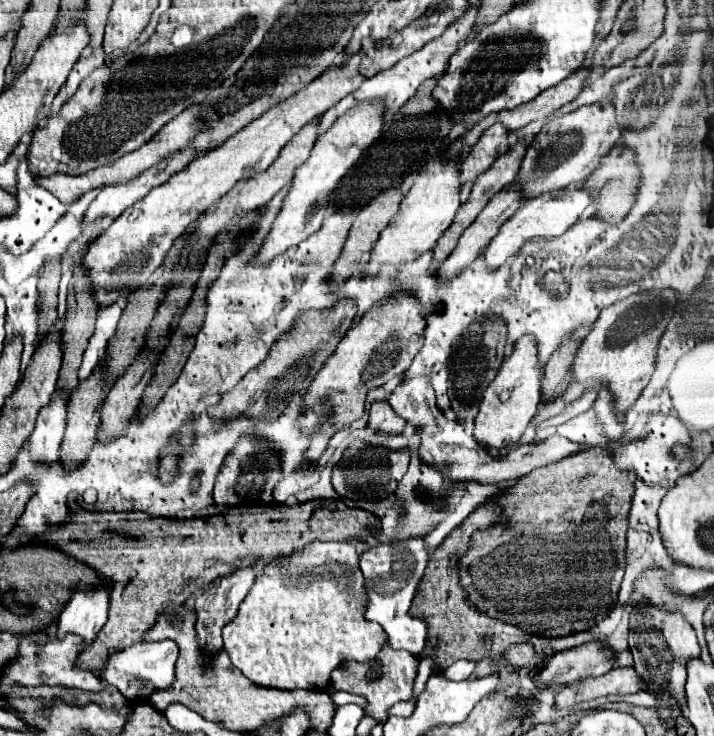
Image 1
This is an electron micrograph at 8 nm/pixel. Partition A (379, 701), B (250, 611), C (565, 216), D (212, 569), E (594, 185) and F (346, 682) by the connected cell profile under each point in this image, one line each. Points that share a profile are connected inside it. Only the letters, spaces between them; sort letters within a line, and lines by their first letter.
A F
B
C
D
E

